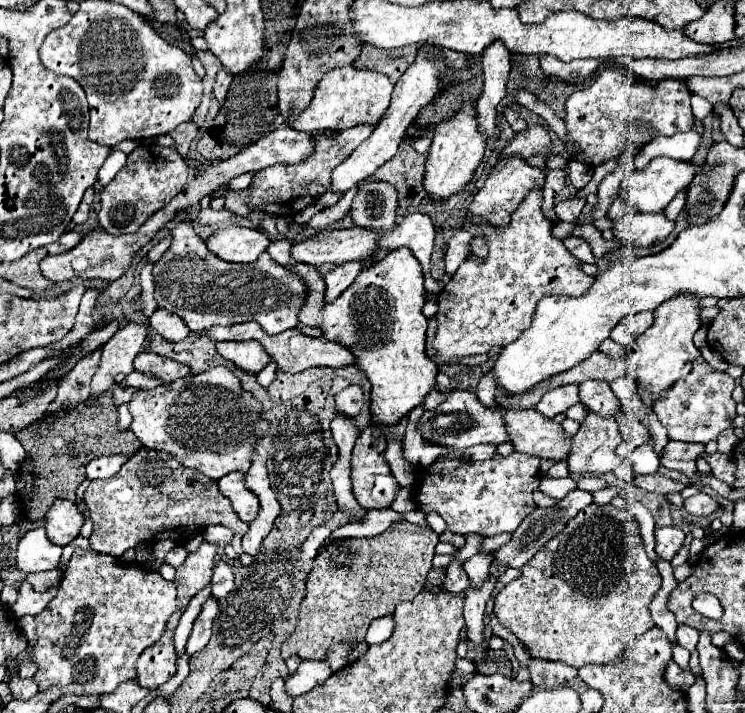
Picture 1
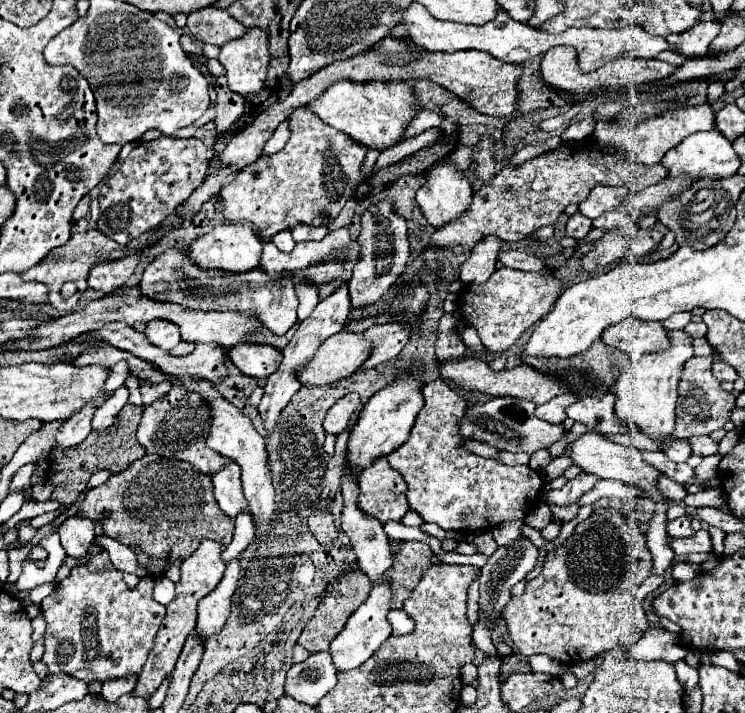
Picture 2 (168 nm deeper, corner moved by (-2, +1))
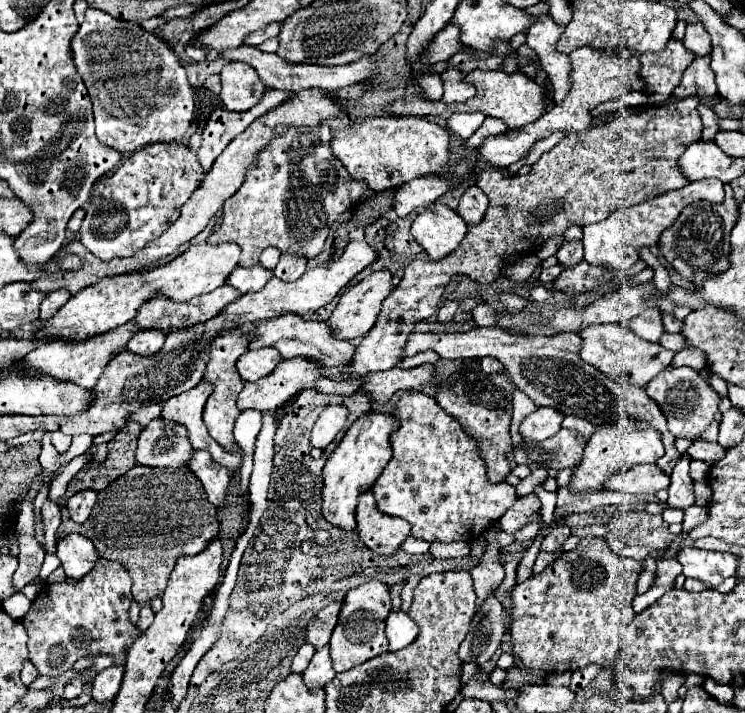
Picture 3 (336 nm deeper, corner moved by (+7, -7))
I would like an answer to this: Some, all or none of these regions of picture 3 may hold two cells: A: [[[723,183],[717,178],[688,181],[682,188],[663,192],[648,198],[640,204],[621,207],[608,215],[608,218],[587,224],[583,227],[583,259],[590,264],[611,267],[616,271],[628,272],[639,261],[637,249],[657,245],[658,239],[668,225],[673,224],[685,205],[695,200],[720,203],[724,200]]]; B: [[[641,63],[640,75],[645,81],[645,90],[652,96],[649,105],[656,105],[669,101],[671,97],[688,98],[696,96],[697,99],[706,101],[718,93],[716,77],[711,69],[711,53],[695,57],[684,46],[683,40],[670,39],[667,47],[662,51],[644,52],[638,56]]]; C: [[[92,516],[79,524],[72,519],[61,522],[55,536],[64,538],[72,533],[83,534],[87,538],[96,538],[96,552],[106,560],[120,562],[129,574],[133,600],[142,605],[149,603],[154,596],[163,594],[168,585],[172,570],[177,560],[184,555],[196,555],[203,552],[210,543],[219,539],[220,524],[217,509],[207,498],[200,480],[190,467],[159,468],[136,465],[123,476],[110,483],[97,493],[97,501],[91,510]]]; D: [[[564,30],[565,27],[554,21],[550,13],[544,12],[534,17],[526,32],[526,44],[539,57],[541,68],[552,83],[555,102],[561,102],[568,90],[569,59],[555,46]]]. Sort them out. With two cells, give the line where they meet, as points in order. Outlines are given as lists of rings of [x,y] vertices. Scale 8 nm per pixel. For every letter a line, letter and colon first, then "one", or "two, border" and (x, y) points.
A: one
B: two, border (695, 57), (685, 68), (681, 79), (672, 92), (673, 96)
C: one
D: one

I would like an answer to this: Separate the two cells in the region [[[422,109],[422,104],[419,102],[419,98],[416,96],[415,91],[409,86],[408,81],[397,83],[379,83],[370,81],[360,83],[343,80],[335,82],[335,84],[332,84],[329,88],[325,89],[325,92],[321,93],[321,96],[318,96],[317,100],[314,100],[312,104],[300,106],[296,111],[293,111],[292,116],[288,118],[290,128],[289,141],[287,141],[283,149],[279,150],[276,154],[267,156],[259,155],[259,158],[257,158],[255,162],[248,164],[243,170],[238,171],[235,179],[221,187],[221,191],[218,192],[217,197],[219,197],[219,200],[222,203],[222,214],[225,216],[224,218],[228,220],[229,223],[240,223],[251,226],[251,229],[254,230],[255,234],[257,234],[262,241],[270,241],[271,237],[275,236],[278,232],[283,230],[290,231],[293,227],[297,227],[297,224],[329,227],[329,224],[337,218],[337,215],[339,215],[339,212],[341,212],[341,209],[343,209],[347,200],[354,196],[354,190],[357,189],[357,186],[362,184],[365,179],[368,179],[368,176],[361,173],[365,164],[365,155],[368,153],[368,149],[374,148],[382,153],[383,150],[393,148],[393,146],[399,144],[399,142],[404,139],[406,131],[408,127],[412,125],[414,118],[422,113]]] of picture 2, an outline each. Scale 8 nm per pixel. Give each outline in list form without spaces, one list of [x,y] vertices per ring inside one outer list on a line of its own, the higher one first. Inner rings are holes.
[[[337,81],[330,85],[312,104],[306,105],[308,111],[319,116],[325,124],[344,132],[366,149],[379,150],[380,153],[399,144],[404,139],[412,121],[422,113],[422,104],[415,91],[406,82],[353,82]]]
[[[300,106],[288,118],[290,136],[276,154],[259,155],[252,164],[238,171],[235,179],[218,192],[222,214],[229,223],[251,226],[262,241],[297,224],[325,226],[337,218],[354,190],[368,176],[361,173],[368,149],[325,124],[319,116]]]

